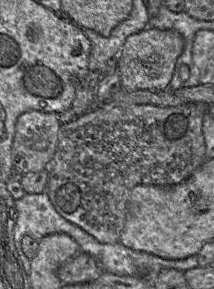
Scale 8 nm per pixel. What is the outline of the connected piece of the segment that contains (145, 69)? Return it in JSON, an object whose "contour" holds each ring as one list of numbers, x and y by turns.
{"contour":[[148,26,145,30,129,36,117,62,122,88,129,91,169,89,175,63,184,45,184,38,174,29,159,30]]}

